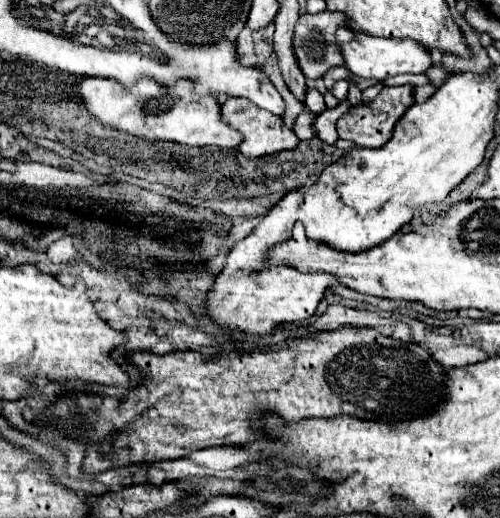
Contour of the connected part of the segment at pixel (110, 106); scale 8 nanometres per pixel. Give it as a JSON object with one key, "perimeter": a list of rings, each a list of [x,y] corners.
{"perimeter":[[[78,78],[78,100],[84,108],[96,116],[104,126],[110,126],[124,134],[134,134],[146,140],[170,140],[188,146],[220,146],[236,148],[242,136],[230,126],[220,122],[220,104],[214,96],[198,98],[192,92],[190,80],[180,80],[174,90],[160,90],[156,82],[142,80],[134,90],[126,90],[120,82],[104,78]]]}

